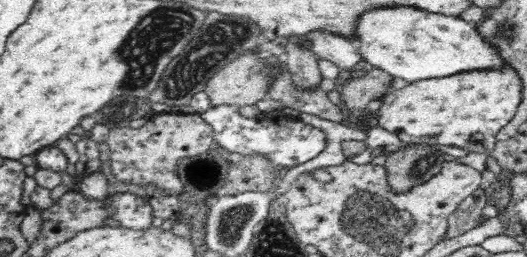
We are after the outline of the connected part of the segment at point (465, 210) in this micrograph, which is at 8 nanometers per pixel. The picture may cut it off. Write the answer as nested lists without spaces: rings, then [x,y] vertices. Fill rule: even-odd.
[[[481,188],[474,190],[466,200],[462,200],[458,210],[448,216],[448,232],[444,236],[444,241],[460,236],[481,224],[486,205],[487,198]]]

